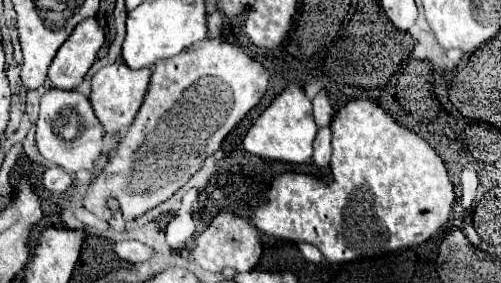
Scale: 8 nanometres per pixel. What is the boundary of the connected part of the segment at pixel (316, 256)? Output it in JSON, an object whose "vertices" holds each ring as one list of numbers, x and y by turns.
{"vertices":[[298,243,298,249,300,249,300,253,302,253,302,257,309,261,310,263,322,263,322,253,312,245,304,245,304,243]]}

